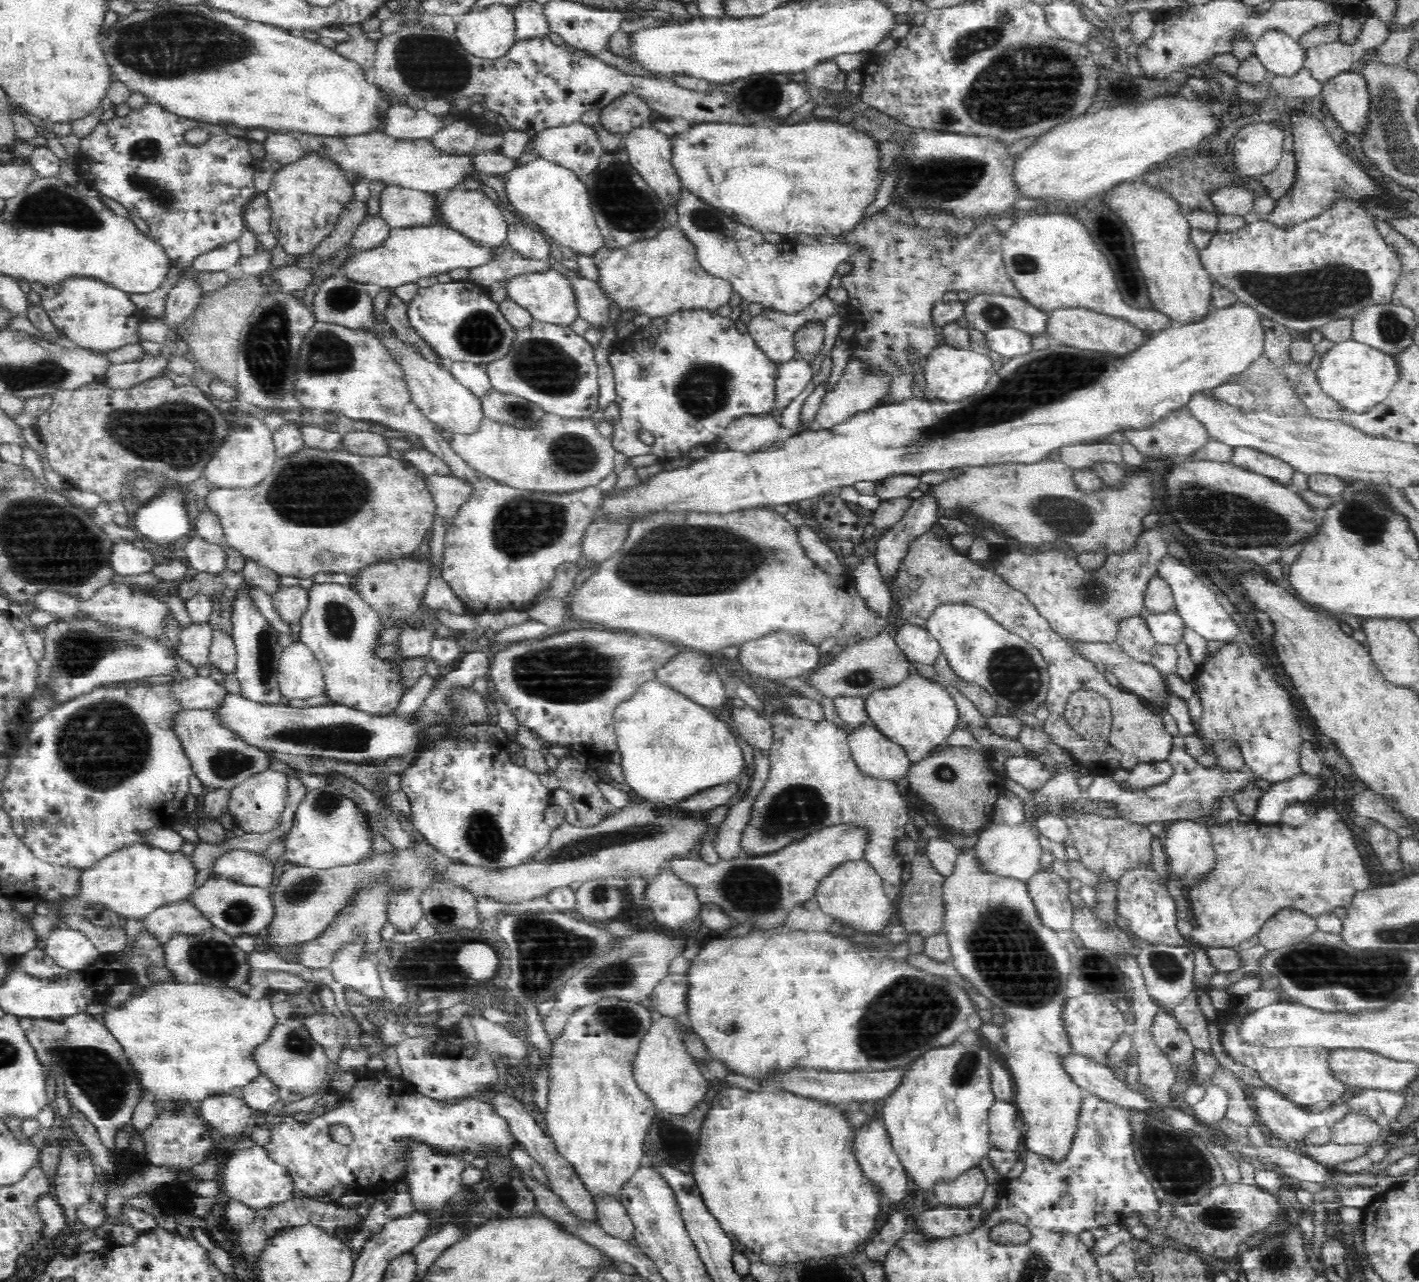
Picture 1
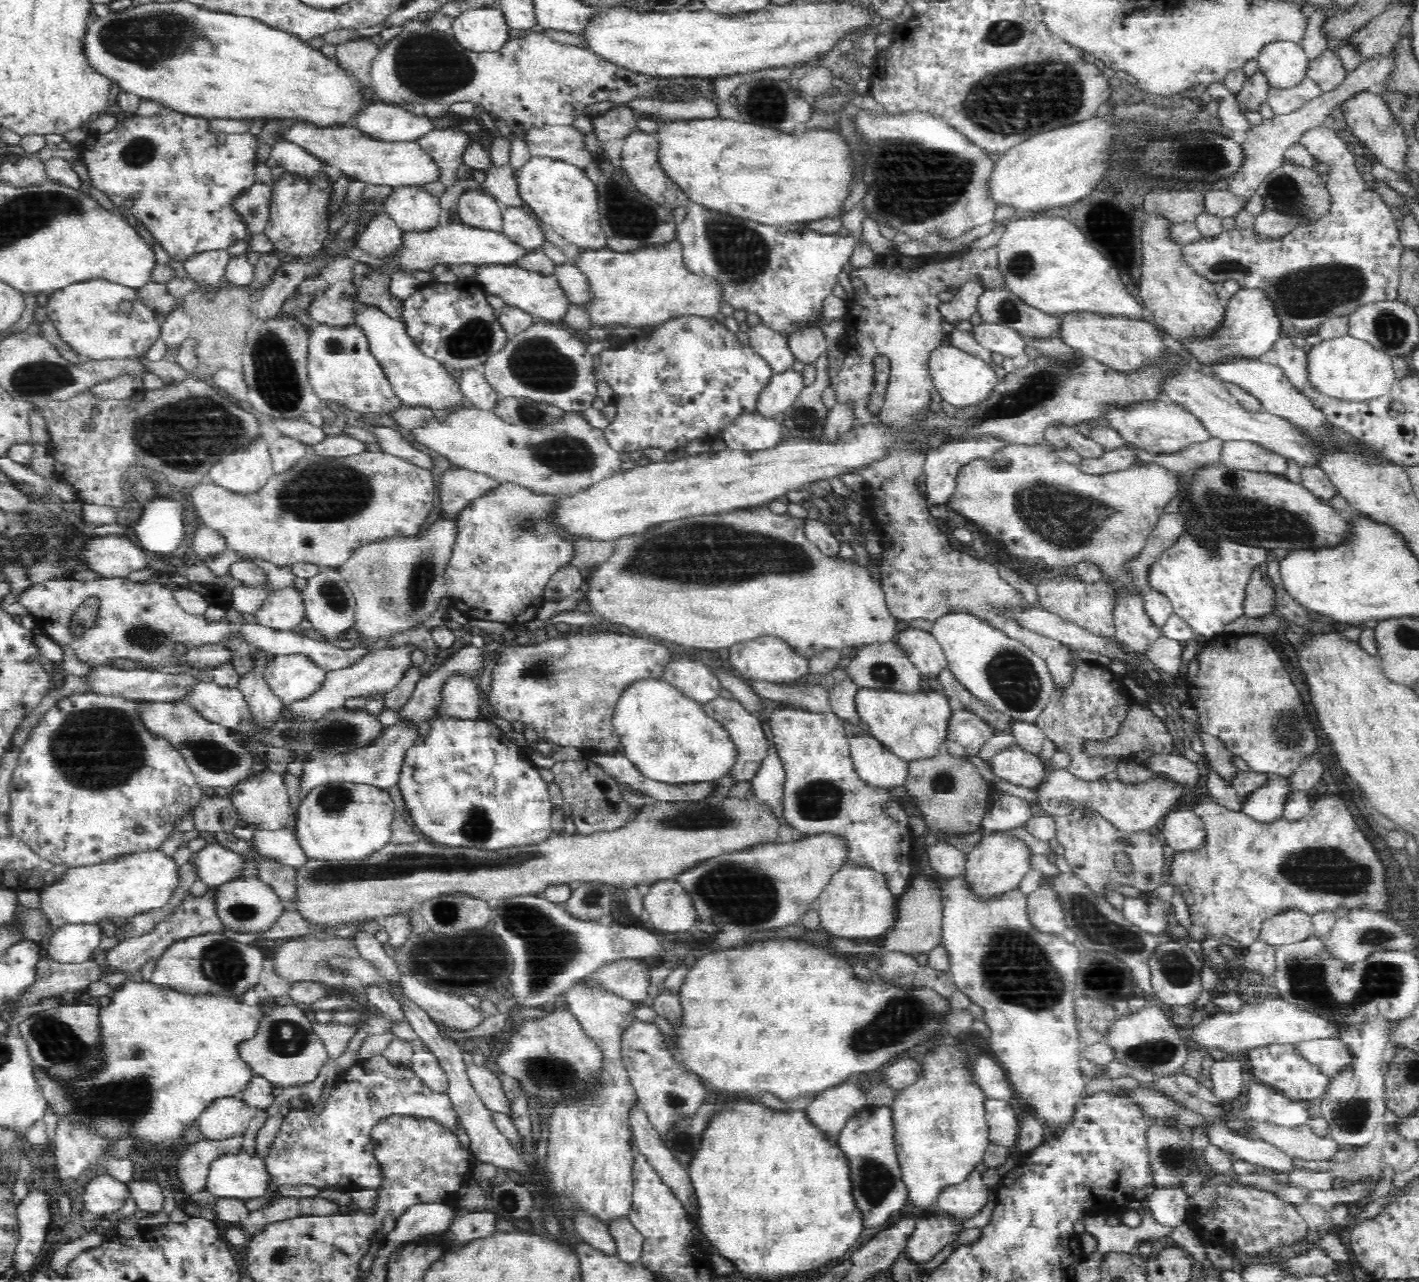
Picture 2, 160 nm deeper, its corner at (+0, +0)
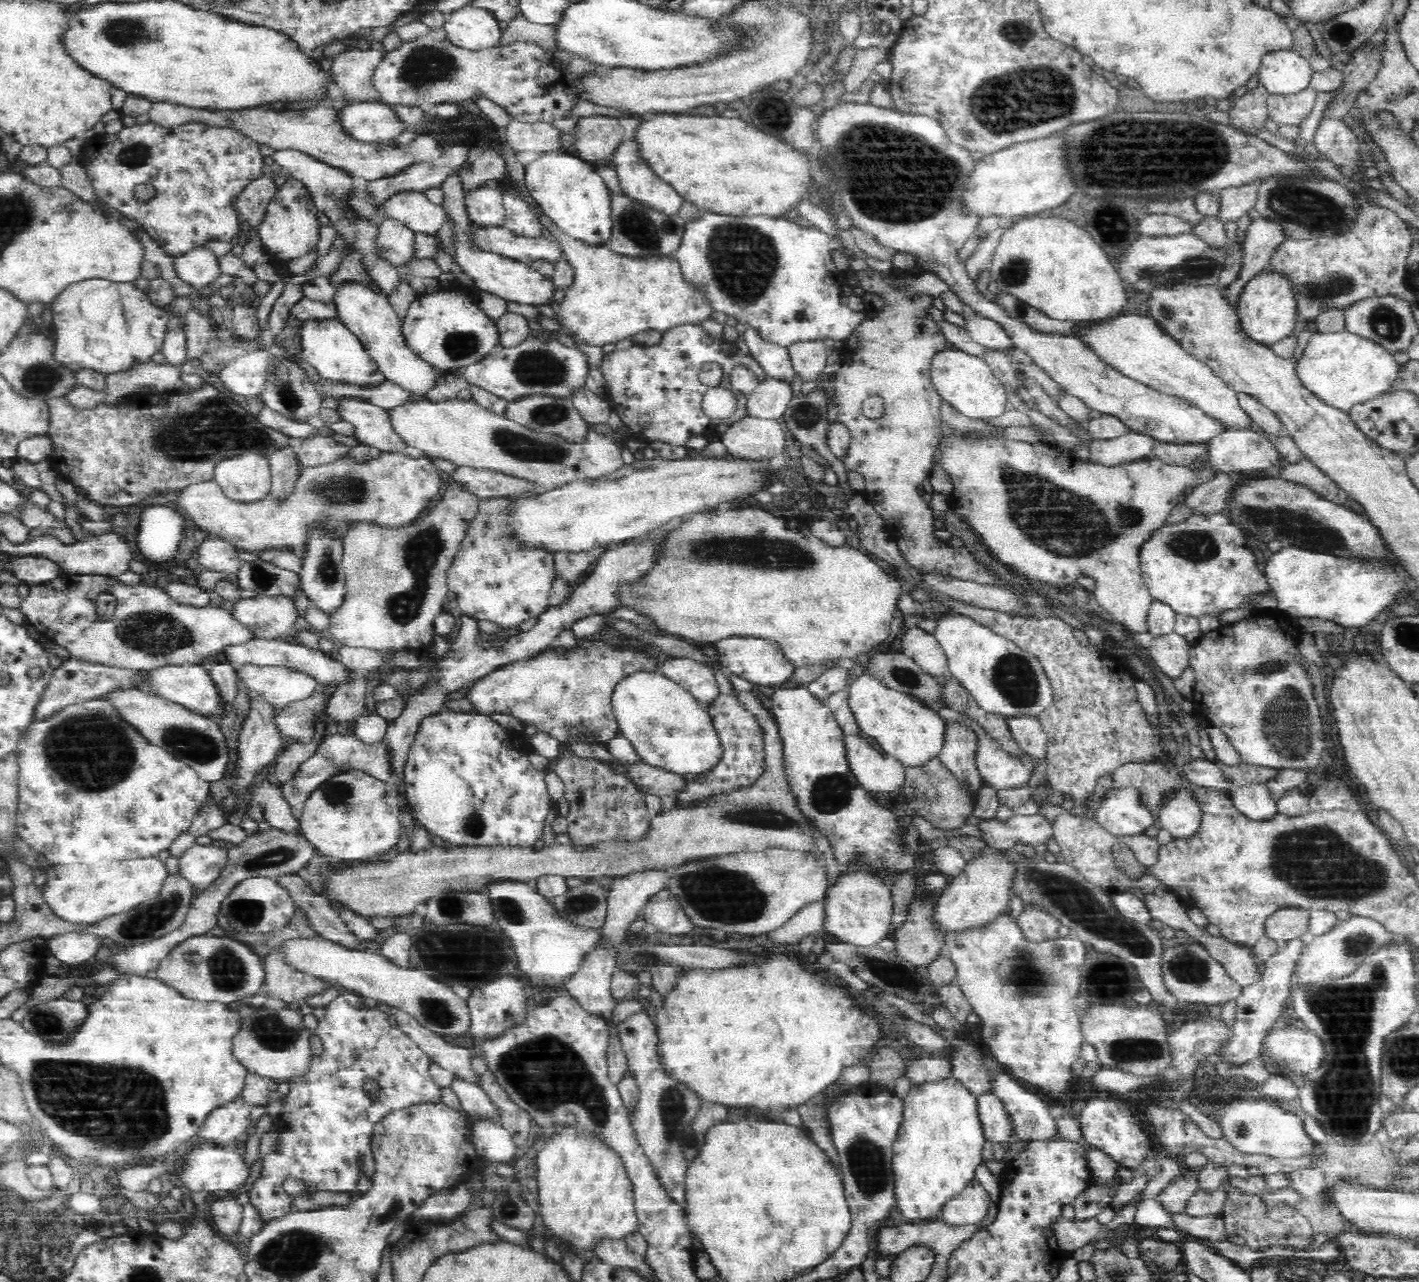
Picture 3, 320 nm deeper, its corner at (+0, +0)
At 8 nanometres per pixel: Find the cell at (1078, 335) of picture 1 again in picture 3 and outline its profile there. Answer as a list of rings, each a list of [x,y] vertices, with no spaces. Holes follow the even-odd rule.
[[[1120,314],[1108,321],[1102,319],[1079,330],[1078,339],[1099,360],[1117,372],[1164,396],[1174,396],[1198,408],[1209,420],[1220,424],[1226,432],[1253,432],[1254,421],[1239,403],[1238,394],[1214,372],[1189,356],[1151,316]]]

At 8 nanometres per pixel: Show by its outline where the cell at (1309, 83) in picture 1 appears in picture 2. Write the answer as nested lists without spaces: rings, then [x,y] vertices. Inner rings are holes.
[[[1306,74],[1298,84],[1290,88],[1270,85],[1266,100],[1275,115],[1283,115],[1298,110],[1306,102],[1318,98],[1322,93],[1320,85]]]

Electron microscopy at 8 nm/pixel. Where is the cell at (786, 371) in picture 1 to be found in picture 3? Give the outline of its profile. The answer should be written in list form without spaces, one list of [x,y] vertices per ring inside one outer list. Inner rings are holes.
[[[768,377],[762,384],[748,394],[749,416],[764,420],[781,421],[788,409],[794,392],[792,381]]]

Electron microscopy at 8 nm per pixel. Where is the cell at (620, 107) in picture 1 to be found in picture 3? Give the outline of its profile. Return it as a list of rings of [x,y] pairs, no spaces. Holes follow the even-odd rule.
[[[592,115],[582,117],[576,127],[574,153],[588,163],[608,161],[611,152],[624,140],[619,118]]]

